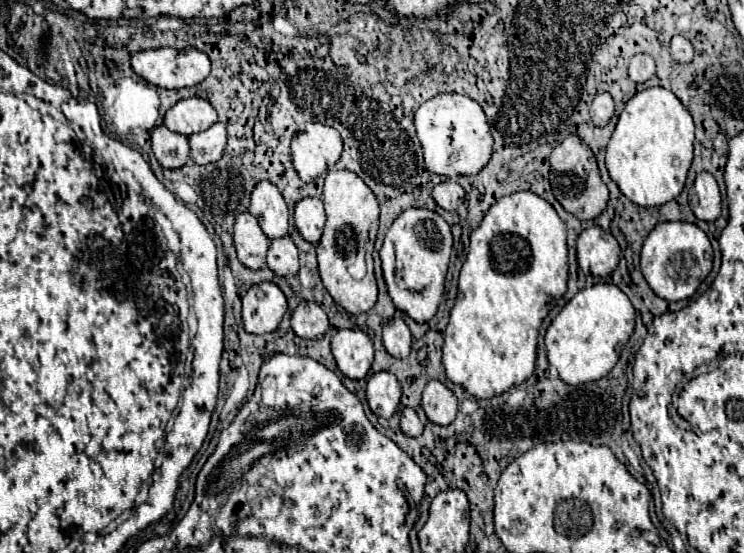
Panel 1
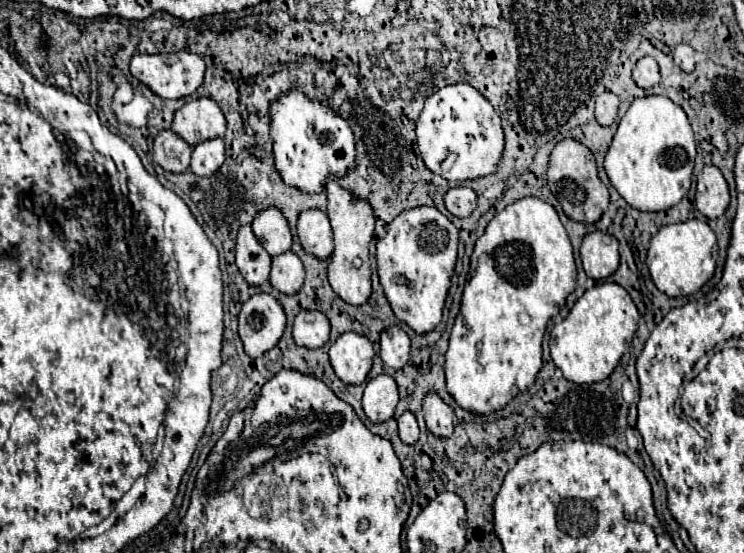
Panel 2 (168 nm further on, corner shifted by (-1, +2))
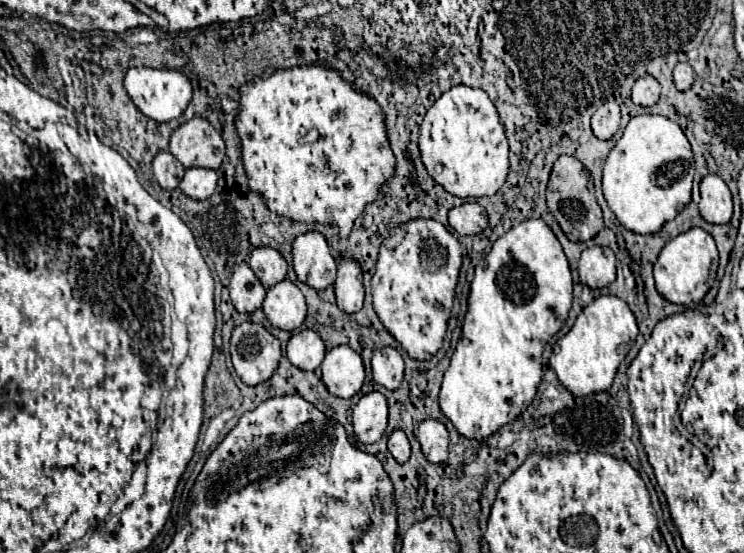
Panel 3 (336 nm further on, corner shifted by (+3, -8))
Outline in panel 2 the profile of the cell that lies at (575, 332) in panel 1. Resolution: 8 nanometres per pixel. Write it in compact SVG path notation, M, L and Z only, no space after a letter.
M616 283L594 285L576 301L568 317L554 325L550 333L552 361L568 381L578 385L598 383L614 371L620 357L628 351L638 321L640 313L626 289Z

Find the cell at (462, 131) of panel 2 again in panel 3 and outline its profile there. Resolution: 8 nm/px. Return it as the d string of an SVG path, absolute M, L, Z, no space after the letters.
M456 85L432 103L420 127L418 147L430 177L456 197L494 195L508 175L508 141L494 103L480 89Z

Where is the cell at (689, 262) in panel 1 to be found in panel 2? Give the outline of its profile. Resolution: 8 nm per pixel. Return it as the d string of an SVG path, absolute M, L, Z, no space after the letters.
M690 219L684 223L666 225L652 237L648 247L648 267L654 285L668 297L696 293L712 275L718 261L718 241L708 223Z

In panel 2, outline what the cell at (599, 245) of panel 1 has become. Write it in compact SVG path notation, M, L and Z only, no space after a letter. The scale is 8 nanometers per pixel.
M594 231L584 237L580 259L588 277L596 281L606 279L618 269L618 241L602 231Z

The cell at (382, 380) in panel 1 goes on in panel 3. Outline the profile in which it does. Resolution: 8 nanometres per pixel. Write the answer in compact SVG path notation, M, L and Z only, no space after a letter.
M380 391L360 397L352 411L352 427L360 441L376 443L388 425L388 401Z

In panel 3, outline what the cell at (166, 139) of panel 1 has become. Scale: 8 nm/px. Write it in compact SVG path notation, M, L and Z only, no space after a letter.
M160 151L152 161L152 173L162 189L176 189L184 177L184 171L186 169L182 167L182 163L178 163L178 159L170 155L170 151Z

